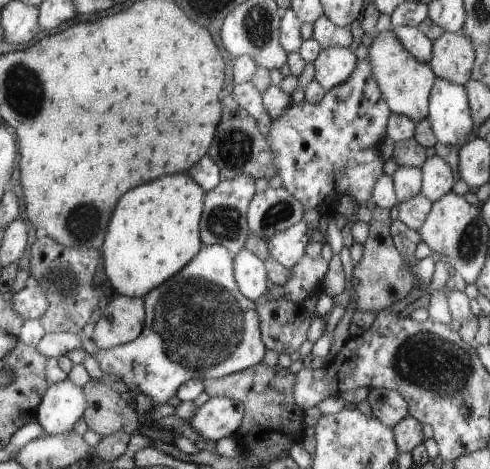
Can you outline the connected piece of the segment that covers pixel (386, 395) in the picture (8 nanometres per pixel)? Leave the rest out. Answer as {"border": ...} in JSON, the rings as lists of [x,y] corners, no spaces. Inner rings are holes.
{"border":[[[371,388],[367,400],[374,418],[381,420],[388,428],[394,428],[400,420],[409,415],[408,403],[396,390]]]}

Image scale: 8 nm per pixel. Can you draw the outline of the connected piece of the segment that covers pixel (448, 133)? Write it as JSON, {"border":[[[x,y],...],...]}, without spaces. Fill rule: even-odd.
{"border":[[[440,77],[434,80],[433,90],[430,92],[427,119],[430,121],[437,142],[444,146],[460,148],[474,138],[474,120],[472,120],[466,89],[449,80]]]}

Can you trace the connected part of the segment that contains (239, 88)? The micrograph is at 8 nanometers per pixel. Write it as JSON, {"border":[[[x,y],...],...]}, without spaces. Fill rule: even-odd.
{"border":[[[250,82],[248,84],[234,85],[231,93],[240,103],[240,106],[245,108],[248,114],[256,120],[258,130],[267,137],[270,134],[272,119],[266,108],[264,108],[260,90]]]}

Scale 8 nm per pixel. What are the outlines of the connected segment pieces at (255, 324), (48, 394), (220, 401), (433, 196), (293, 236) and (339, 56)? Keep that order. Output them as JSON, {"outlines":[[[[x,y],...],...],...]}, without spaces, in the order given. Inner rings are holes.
{"outlines":[[[[206,245],[177,275],[172,276],[172,278],[166,280],[164,284],[161,284],[160,287],[154,288],[152,292],[149,292],[149,294],[144,297],[145,328],[141,332],[141,335],[128,344],[118,345],[108,350],[99,349],[98,352],[96,352],[95,360],[98,362],[104,374],[104,379],[121,379],[132,395],[135,396],[139,393],[148,396],[148,398],[152,398],[154,405],[149,411],[149,413],[151,413],[156,410],[156,406],[166,404],[172,396],[176,395],[178,388],[188,382],[188,380],[220,378],[232,373],[242,372],[247,368],[253,367],[255,364],[262,363],[264,354],[266,354],[266,347],[264,338],[261,336],[261,320],[258,316],[257,306],[254,304],[254,301],[250,300],[249,297],[245,297],[241,293],[241,289],[238,288],[233,257],[229,249],[223,246]]],[[[66,378],[45,390],[37,421],[47,434],[59,435],[72,431],[88,406],[85,390]]],[[[214,397],[196,410],[190,420],[184,420],[205,440],[214,442],[233,436],[244,422],[245,407],[228,397]]],[[[433,155],[426,159],[420,168],[422,173],[421,193],[431,201],[436,201],[452,191],[455,184],[454,172],[450,164],[441,156]]],[[[304,221],[284,231],[276,232],[266,240],[269,256],[284,268],[291,269],[296,263],[301,262],[302,256],[305,256],[309,236],[308,225]]],[[[334,46],[321,50],[314,62],[316,82],[324,88],[324,92],[344,84],[357,70],[356,62],[356,56],[348,48]]]]}

